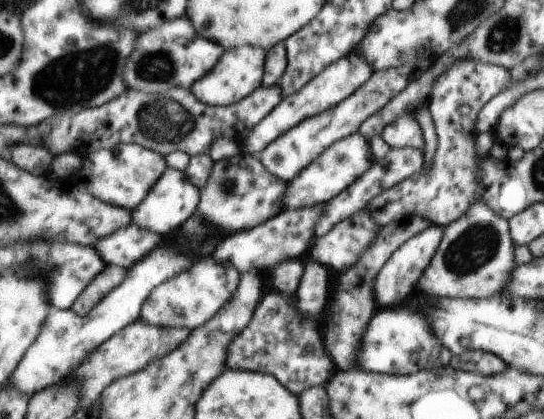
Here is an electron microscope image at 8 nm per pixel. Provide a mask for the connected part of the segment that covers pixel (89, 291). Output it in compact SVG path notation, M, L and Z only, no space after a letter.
M109 265L101 275L97 276L94 282L77 298L77 302L73 304L72 310L81 317L90 314L93 308L105 299L113 288L116 288L125 277L127 270L125 268Z

